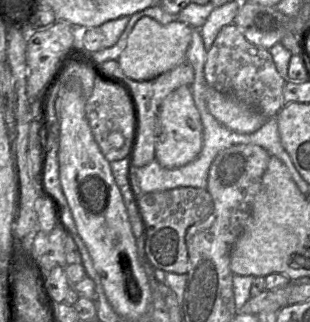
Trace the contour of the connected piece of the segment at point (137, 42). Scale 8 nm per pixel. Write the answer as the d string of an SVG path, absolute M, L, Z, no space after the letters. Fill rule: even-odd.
M144 16L133 27L117 62L128 78L136 81L151 80L170 71L186 58L192 31L191 26L179 20L163 25L153 18Z

